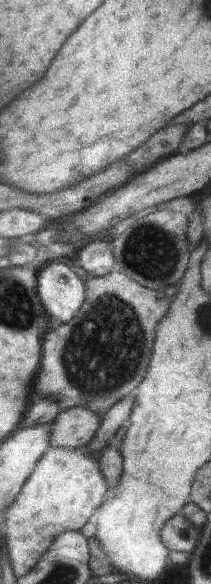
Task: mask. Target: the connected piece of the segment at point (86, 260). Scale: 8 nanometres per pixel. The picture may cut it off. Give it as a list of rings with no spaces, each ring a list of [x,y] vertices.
[[[91,241],[77,253],[75,268],[80,273],[89,273],[89,277],[105,275],[111,271],[113,261],[113,251],[105,241]]]

